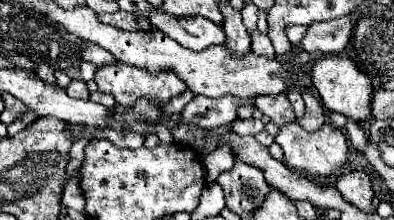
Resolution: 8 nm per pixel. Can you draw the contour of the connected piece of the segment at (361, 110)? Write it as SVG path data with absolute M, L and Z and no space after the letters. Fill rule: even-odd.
M321 56L313 62L311 68L311 82L317 88L323 104L331 112L345 114L347 118L353 118L357 122L363 122L371 114L371 80L345 56Z

